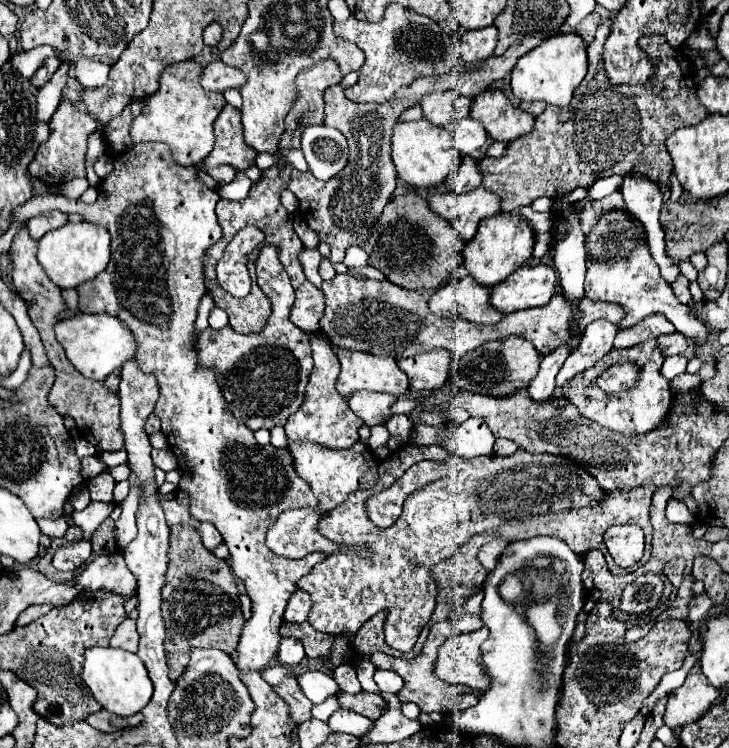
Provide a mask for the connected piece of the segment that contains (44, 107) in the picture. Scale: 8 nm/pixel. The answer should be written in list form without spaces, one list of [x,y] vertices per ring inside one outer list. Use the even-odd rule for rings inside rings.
[[[61,64],[59,70],[53,74],[53,78],[37,90],[37,118],[41,122],[49,122],[51,116],[55,114],[61,102],[61,92],[63,92],[67,74],[69,74],[69,64]]]

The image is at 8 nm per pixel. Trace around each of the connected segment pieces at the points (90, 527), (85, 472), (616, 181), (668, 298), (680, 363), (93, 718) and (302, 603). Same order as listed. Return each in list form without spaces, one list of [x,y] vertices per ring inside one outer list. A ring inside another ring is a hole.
[[[91,501],[82,511],[74,511],[71,514],[71,522],[83,530],[83,539],[90,540],[93,532],[99,524],[108,518],[114,509],[114,505],[107,502]]]
[[[95,456],[83,457],[81,460],[81,476],[87,480],[104,471],[104,464]]]
[[[609,176],[609,178],[601,178],[601,180],[593,182],[591,186],[585,188],[585,190],[587,190],[587,196],[585,196],[585,198],[597,200],[597,198],[605,198],[605,196],[613,194],[615,190],[619,190],[621,178],[623,178],[623,176]]]
[[[647,244],[639,246],[629,258],[613,258],[613,260],[587,258],[587,296],[591,300],[605,300],[605,302],[621,304],[627,312],[625,318],[621,320],[621,328],[631,328],[645,316],[659,312],[675,326],[677,332],[685,334],[697,344],[705,344],[711,336],[709,328],[699,318],[699,314],[691,306],[683,306],[673,294],[671,286],[665,282],[665,278],[661,278],[657,264],[653,262],[649,254]]]
[[[669,356],[663,362],[663,376],[667,380],[673,380],[675,376],[685,372],[685,366],[687,366],[687,358],[685,356]]]
[[[99,710],[99,712],[91,714],[91,716],[87,718],[87,722],[89,722],[93,728],[101,730],[101,732],[117,732],[117,730],[123,730],[123,728],[139,726],[139,724],[143,722],[143,718],[145,718],[145,716],[143,716],[141,712],[139,712],[139,714],[133,714],[133,716],[129,716],[129,718],[123,718],[123,716],[111,714],[111,712],[107,712],[107,710]]]
[[[297,590],[287,604],[285,610],[285,622],[305,622],[309,618],[309,610],[311,610],[311,598],[309,594],[305,594],[303,590]]]

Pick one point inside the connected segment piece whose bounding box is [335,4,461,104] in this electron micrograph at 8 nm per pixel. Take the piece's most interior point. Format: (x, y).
(404, 46)

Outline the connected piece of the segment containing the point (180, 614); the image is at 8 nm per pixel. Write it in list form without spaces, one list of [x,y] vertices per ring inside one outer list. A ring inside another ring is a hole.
[[[171,526],[169,570],[163,586],[163,620],[167,628],[165,652],[169,676],[177,680],[189,662],[189,648],[219,648],[227,654],[235,652],[237,636],[245,624],[241,604],[237,600],[237,584],[227,560],[207,552],[193,526]]]

